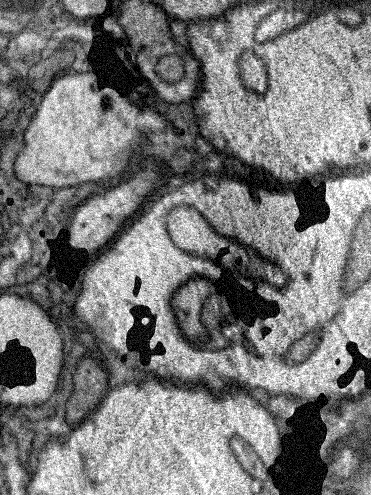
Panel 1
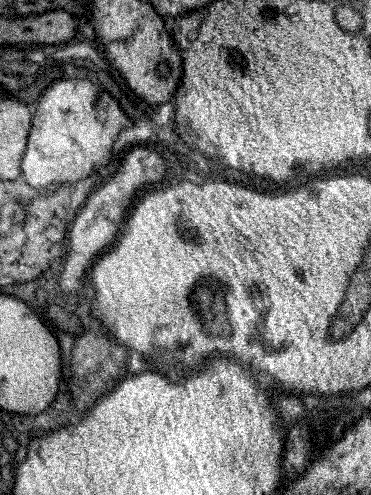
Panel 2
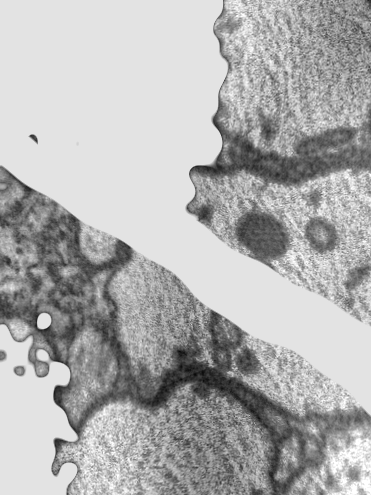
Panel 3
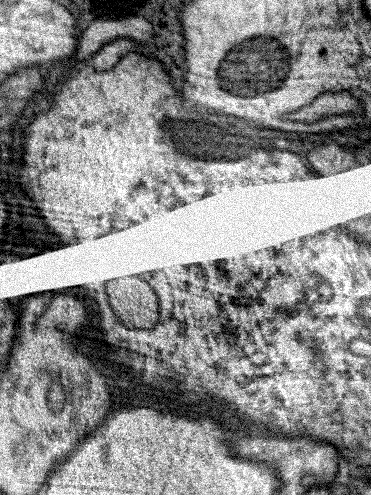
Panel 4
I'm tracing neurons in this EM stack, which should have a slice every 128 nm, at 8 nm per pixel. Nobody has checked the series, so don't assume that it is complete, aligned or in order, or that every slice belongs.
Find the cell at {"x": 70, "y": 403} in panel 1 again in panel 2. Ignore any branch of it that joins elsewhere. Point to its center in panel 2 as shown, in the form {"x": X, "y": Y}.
{"x": 98, "y": 364}

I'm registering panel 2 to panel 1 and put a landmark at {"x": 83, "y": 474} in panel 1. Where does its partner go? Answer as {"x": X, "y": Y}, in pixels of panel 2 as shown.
{"x": 88, "y": 469}

